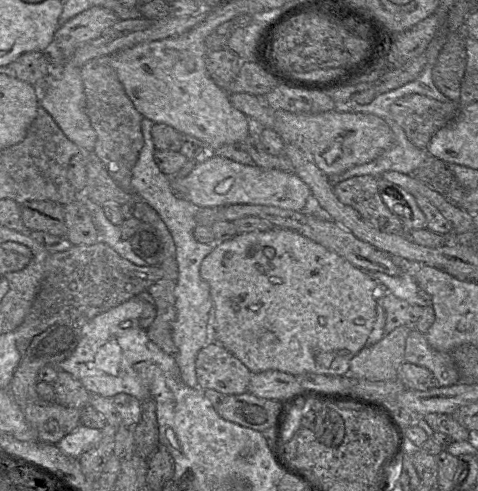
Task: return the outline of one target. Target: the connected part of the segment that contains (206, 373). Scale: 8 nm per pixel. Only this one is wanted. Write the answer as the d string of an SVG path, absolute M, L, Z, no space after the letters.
M210 341L199 351L195 371L200 389L212 389L226 396L248 392L253 375L240 360L216 341Z

